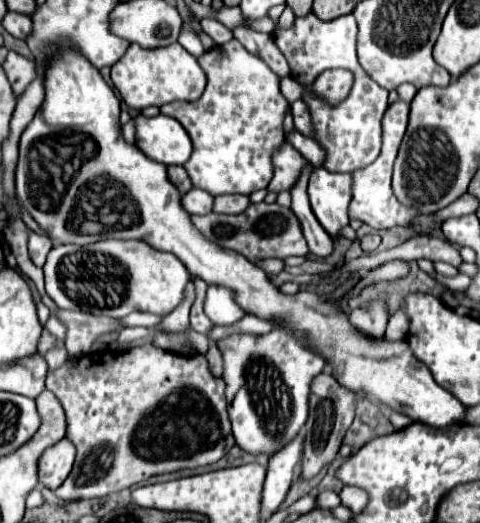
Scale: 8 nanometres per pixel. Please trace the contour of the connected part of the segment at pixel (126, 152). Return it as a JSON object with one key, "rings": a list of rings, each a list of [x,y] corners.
{"rings":[[[64,49],[64,57],[56,57],[56,61],[48,65],[48,73],[44,73],[44,101],[36,111],[36,117],[30,121],[30,125],[24,129],[20,137],[16,197],[22,201],[26,211],[36,219],[36,223],[48,233],[54,245],[88,245],[100,239],[144,239],[154,249],[176,255],[186,265],[188,273],[192,277],[200,277],[202,281],[206,281],[206,285],[224,285],[226,289],[232,289],[232,293],[236,293],[236,303],[246,313],[252,313],[266,321],[274,321],[282,329],[296,329],[296,333],[308,333],[308,337],[312,337],[312,345],[316,345],[316,353],[324,357],[326,365],[330,367],[330,373],[336,375],[336,381],[340,381],[340,385],[344,385],[346,389],[352,389],[354,393],[362,391],[370,397],[370,401],[386,405],[388,411],[394,409],[398,413],[410,415],[414,421],[432,427],[446,427],[464,421],[464,405],[434,381],[430,369],[414,357],[406,339],[388,341],[384,337],[368,337],[350,323],[348,313],[342,311],[338,301],[330,299],[328,295],[306,289],[300,289],[294,295],[284,295],[268,279],[268,275],[258,265],[250,263],[244,255],[222,249],[212,241],[206,241],[192,225],[190,215],[182,209],[180,193],[170,183],[166,165],[148,159],[136,145],[128,145],[122,139],[118,117],[118,97],[102,79],[100,71],[94,65],[88,65],[88,61],[80,57],[80,53]]]}

